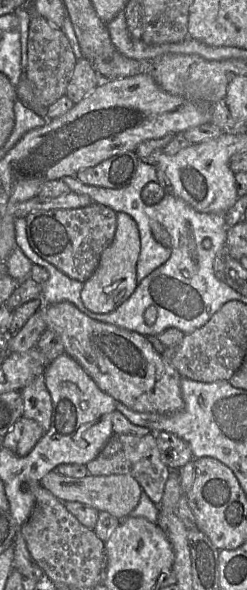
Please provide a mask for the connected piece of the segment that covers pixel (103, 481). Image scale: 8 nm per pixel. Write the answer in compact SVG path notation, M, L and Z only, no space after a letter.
M56 471L47 473L40 481L41 485L62 502L80 502L100 511L106 511L122 520L130 516L138 505L143 489L129 475L116 474L108 476L93 476L88 474L83 478L72 478Z

